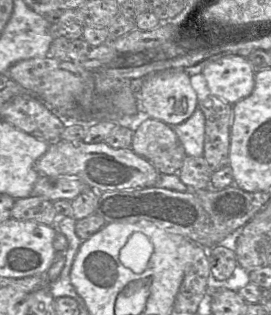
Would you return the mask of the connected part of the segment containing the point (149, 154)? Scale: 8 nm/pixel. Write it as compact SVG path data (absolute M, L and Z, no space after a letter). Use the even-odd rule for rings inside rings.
M147 118L133 134L131 149L149 160L160 152L174 147L178 142L171 126L160 120Z

